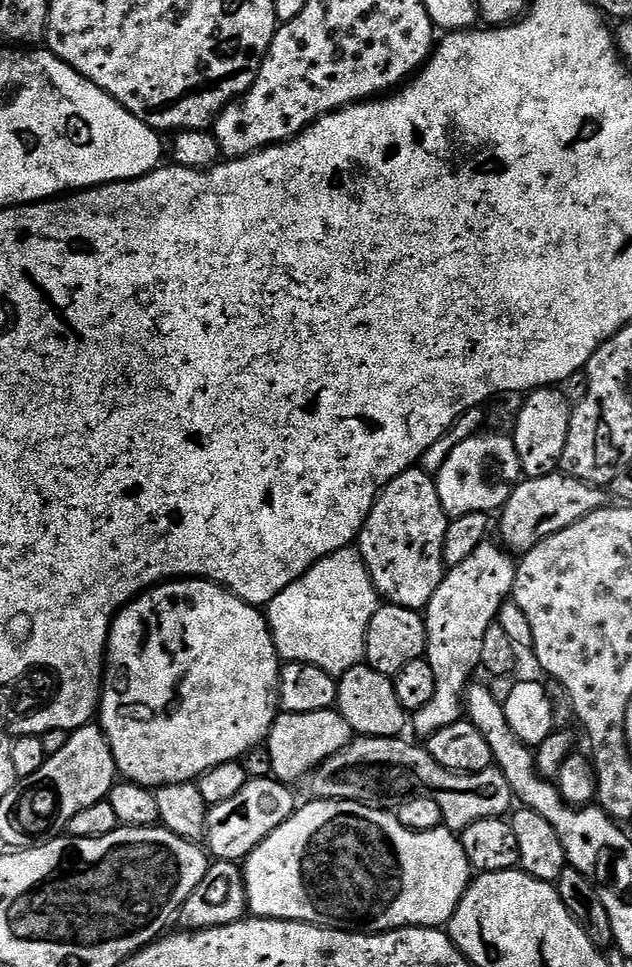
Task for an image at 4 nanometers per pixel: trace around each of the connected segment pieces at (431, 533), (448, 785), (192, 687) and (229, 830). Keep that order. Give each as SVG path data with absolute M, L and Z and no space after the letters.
M419 466L398 474L398 478L391 480L380 491L360 531L358 547L377 592L387 603L417 610L428 607L430 598L434 598L434 590L438 590L446 571L444 538L449 523L450 518L445 514L438 498L438 486L433 473L425 472Z
M391 736L353 739L352 743L338 750L338 754L326 758L326 762L308 773L302 787L314 800L349 800L385 810L395 809L395 804L403 800L433 800L444 819L441 820L443 827L457 834L482 818L503 817L514 804L510 786L499 768L493 766L481 772L451 772L434 762L427 747L420 745L419 748L416 744L407 744L404 738Z
M178 578L174 581L162 582L157 586L148 589L147 592L141 593L135 600L131 600L129 604L125 604L119 612L116 613L115 618L112 620L112 628L108 632L108 644L104 654L104 675L102 677L102 691L100 694L100 707L98 709L98 723L100 729L104 731L104 737L110 742L112 747L112 754L114 762L116 763L116 771L121 777L129 784L140 784L143 788L151 788L153 790L166 786L167 784L191 784L200 779L203 772L208 772L214 766L222 766L231 760L239 761L241 758L248 755L258 747L261 747L268 739L268 732L272 729L272 724L278 715L278 689L280 687L280 669L282 661L276 647L272 641L272 635L268 629L268 617L263 611L255 604L247 604L242 598L238 598L224 589L218 584L210 580L201 580L199 578Z
M249 778L246 786L226 802L211 805L204 827L204 840L216 860L243 862L262 841L296 811L298 800L292 797L287 783L275 778Z

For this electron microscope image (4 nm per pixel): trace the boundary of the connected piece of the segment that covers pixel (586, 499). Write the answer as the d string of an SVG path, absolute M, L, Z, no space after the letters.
M553 474L533 480L521 479L498 513L501 536L499 539L509 553L529 552L547 536L558 534L558 530L566 530L566 526L586 518L586 514L605 507L606 496L604 500L603 495L605 496L605 493L597 485L587 484L578 478L563 474Z

